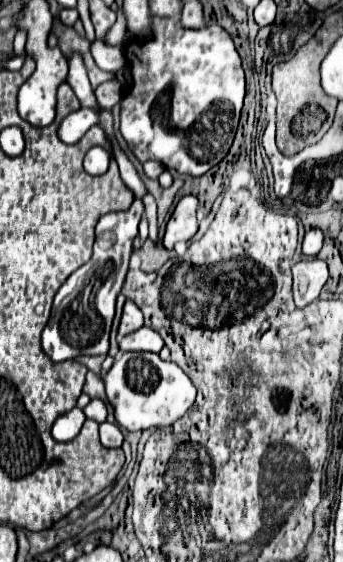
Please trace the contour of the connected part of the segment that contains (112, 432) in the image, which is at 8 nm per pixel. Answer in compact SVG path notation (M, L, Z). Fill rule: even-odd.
M103 422L99 426L99 434L101 434L101 444L107 446L107 448L119 448L121 442L123 442L123 434L121 434L117 424Z

